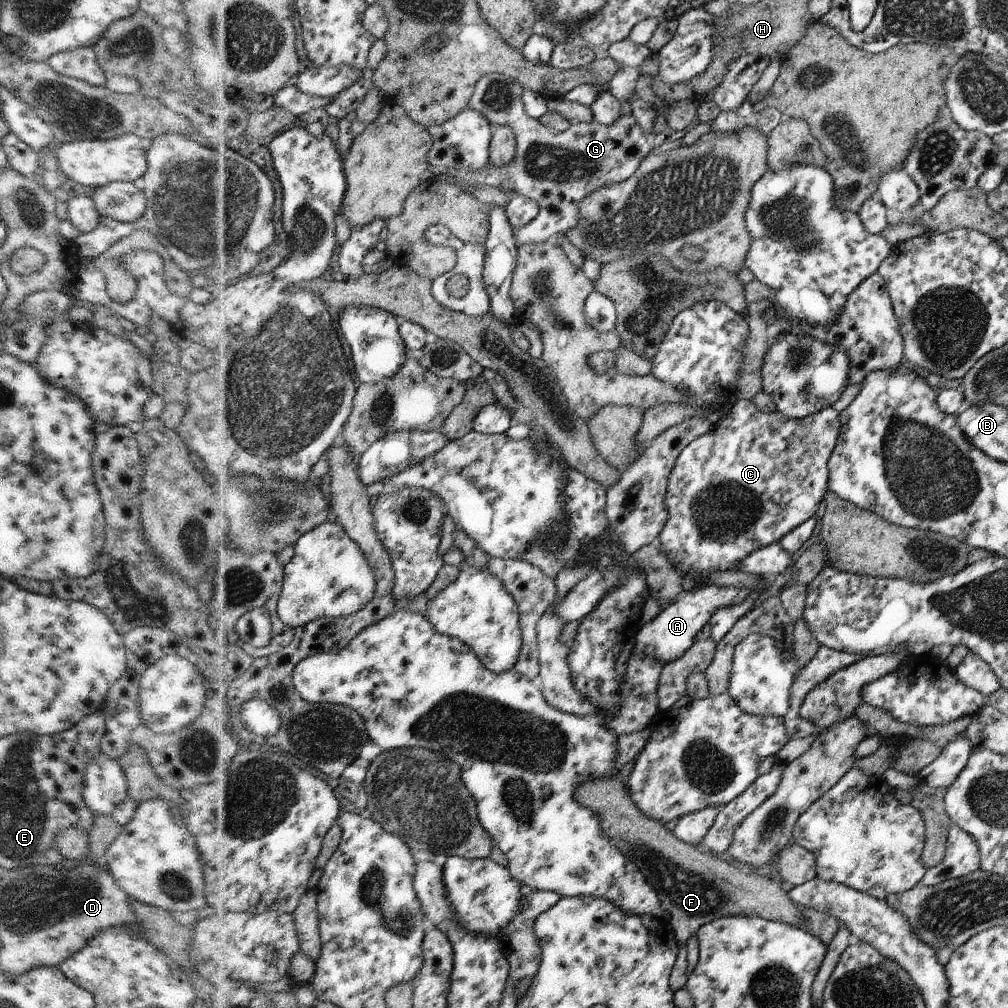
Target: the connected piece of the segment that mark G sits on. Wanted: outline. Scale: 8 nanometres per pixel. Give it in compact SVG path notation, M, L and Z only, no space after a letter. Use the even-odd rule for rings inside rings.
M626 38L612 43L608 49L608 54L621 64L621 69L608 82L608 90L619 99L621 104L621 117L610 126L593 120L591 123L571 125L565 131L553 131L544 126L538 119L526 114L521 100L523 88L516 80L500 73L492 73L483 76L475 86L475 94L471 98L469 107L480 111L493 127L498 125L511 126L517 138L517 153L508 165L496 166L488 162L488 165L484 165L483 169L478 169L477 171L458 168L446 170L450 177L458 182L468 184L470 188L495 186L510 194L524 195L539 206L539 213L535 219L532 219L532 222L520 229L514 229L513 237L515 238L516 246L522 243L548 241L554 239L558 233L565 233L568 229L574 228L579 224L580 217L582 217L580 209L582 209L582 202L586 200L587 196L598 189L628 180L644 162L644 156L648 156L650 150L652 150L653 144L648 142L646 134L640 130L641 126L635 118L634 110L631 107L631 101L636 94L634 88L636 88L636 82L638 82L640 75L639 66L652 52L646 45L636 44L629 38Z

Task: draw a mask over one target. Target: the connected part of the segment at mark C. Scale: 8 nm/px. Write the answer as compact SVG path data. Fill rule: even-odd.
M738 398L732 408L728 410L728 414L714 425L710 431L703 434L702 437L692 441L686 449L680 453L678 461L676 461L674 472L670 476L670 486L668 486L666 494L666 505L670 516L667 518L666 524L663 526L660 537L660 550L664 552L667 559L671 562L676 572L681 577L681 588L687 593L695 591L707 584L708 578L716 572L725 570L736 570L740 562L742 562L749 554L752 554L759 548L776 544L780 542L788 533L791 533L797 526L806 522L809 518L815 516L820 506L824 494L828 491L827 486L830 480L830 458L838 444L840 426L840 412L834 406L825 408L819 413L803 419L788 419L785 415L777 410L771 413L761 411L756 408L755 404L748 399Z

